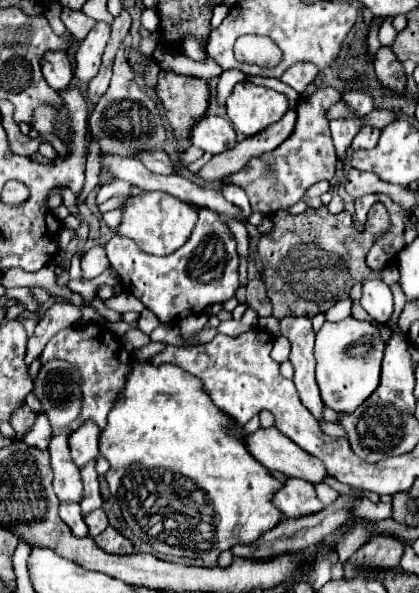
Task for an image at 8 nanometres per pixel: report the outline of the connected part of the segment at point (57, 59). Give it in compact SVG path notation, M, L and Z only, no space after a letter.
M66 51L46 53L42 57L42 75L52 89L66 89L72 81L72 63Z

